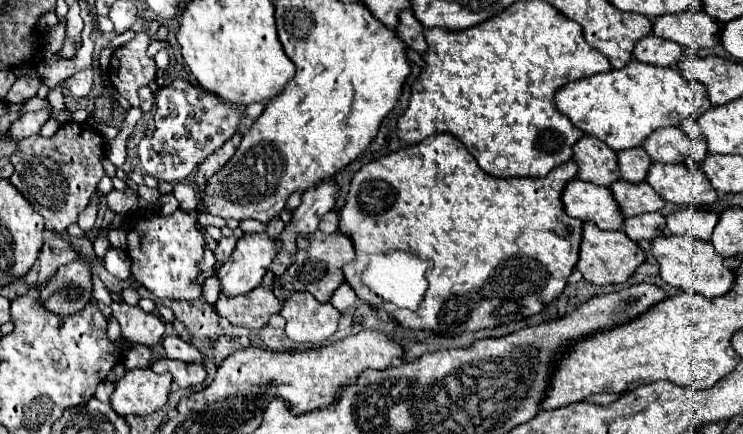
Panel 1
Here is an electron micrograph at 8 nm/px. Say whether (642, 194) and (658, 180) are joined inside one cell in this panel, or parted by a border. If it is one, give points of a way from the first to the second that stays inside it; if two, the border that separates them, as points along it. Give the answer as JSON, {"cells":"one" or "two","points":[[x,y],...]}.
{"cells":"two","points":[[645,181],[666,202]]}

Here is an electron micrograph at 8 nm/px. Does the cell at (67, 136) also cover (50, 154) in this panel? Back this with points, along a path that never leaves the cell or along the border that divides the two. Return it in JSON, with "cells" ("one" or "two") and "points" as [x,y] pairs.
{"cells":"one","points":[[62,159]]}

